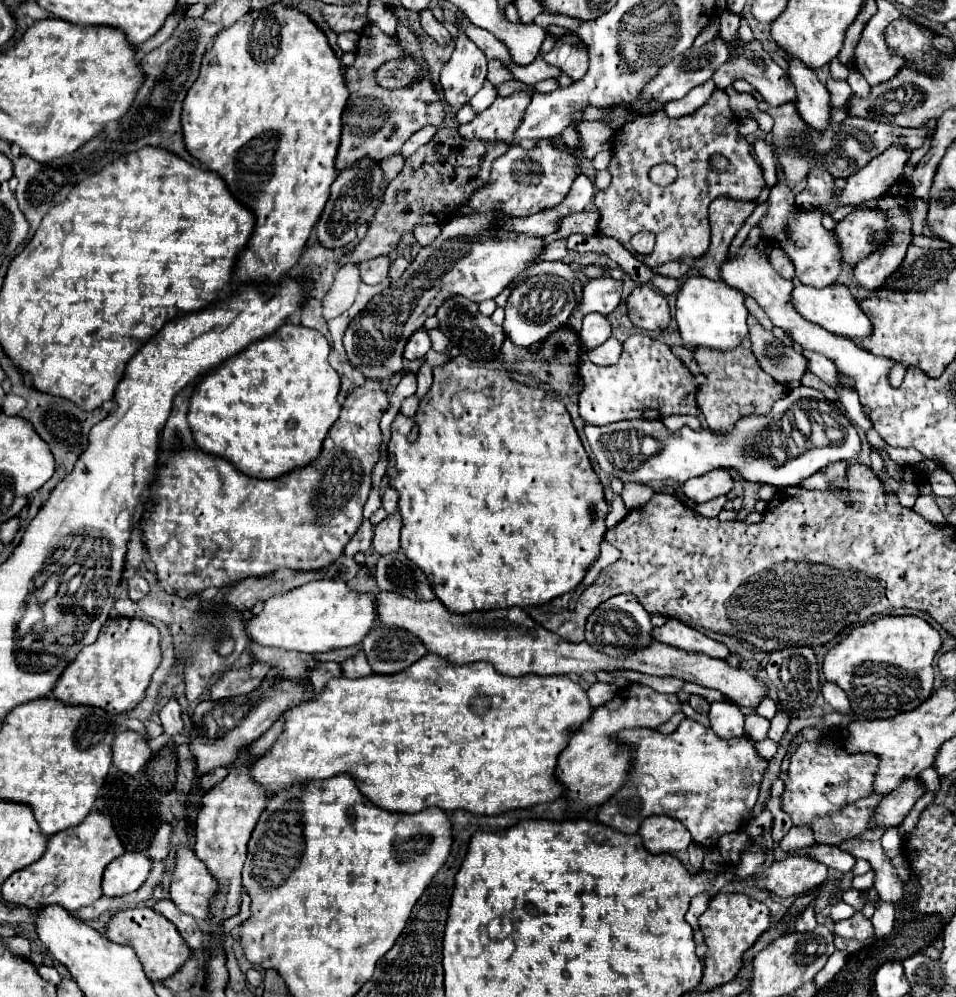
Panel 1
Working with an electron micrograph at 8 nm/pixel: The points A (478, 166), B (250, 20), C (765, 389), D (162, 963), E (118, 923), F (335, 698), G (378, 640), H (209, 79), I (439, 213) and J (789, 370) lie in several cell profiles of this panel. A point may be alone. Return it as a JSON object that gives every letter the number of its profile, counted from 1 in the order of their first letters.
{"A":1,"B":2,"C":3,"D":4,"E":4,"F":5,"G":6,"H":2,"I":1,"J":7}

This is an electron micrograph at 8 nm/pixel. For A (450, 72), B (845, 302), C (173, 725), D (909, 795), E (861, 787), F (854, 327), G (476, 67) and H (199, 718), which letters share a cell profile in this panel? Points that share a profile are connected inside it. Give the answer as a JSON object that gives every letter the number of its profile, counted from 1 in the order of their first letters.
{"A":1,"B":2,"C":3,"D":4,"E":5,"F":2,"G":1,"H":6}

